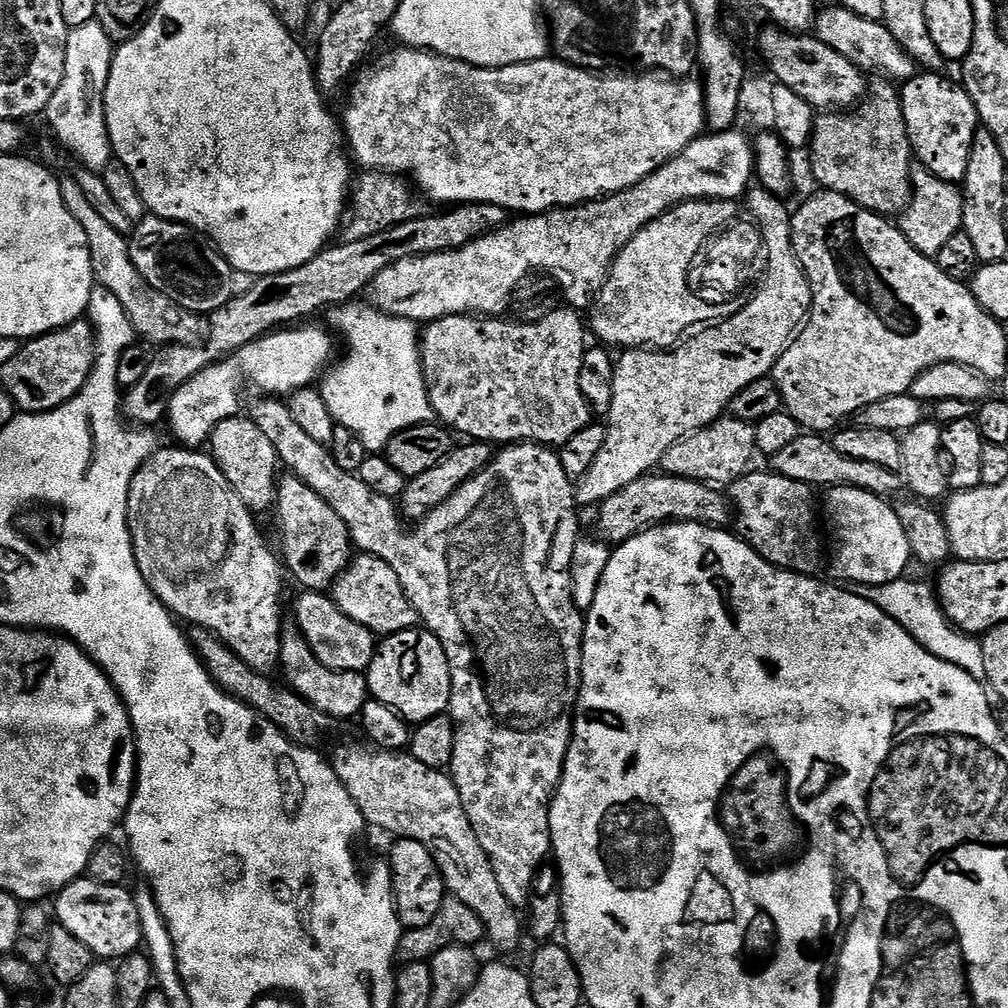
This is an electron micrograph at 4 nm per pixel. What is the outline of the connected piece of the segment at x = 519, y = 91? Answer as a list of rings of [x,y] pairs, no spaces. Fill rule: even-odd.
[[[400,46],[397,49],[397,52],[390,53],[377,68],[370,69],[360,81],[357,79],[351,85],[352,97],[348,100],[344,120],[342,116],[342,131],[350,149],[351,159],[357,165],[360,163],[364,170],[373,172],[386,171],[397,174],[412,172],[411,179],[414,184],[416,179],[415,187],[417,189],[420,187],[430,199],[444,204],[440,206],[493,204],[508,209],[512,214],[539,214],[550,212],[553,208],[575,208],[578,204],[587,204],[590,200],[598,200],[612,196],[615,192],[633,188],[638,182],[654,174],[654,170],[666,166],[666,162],[682,154],[682,150],[686,150],[690,142],[697,140],[706,128],[704,86],[699,79],[677,78],[662,73],[605,74],[603,71],[589,70],[587,67],[576,68],[580,66],[560,58],[531,60],[525,64],[511,64],[505,68],[479,68],[461,60],[451,60],[449,56],[437,56],[431,50],[417,50],[407,46]]]

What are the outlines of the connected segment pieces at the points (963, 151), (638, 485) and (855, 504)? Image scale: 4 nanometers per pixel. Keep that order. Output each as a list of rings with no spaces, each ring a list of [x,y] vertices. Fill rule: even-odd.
[[[917,74],[903,85],[902,91],[899,93],[900,105],[904,108],[904,121],[908,127],[908,137],[912,143],[912,150],[915,159],[919,161],[923,167],[927,168],[933,176],[937,176],[940,172],[952,172],[952,182],[960,182],[965,179],[969,162],[971,162],[972,148],[964,148],[964,136],[960,138],[960,148],[954,148],[952,140],[954,134],[952,128],[956,126],[964,126],[964,128],[980,128],[982,121],[980,113],[976,111],[976,102],[973,93],[969,92],[967,87],[961,86],[959,83],[951,84],[948,80],[943,80],[940,76],[923,76]],[[954,114],[968,114],[968,118],[962,116],[954,116]],[[960,154],[960,166],[956,162],[956,156]],[[950,156],[950,158],[948,158]]]
[[[649,474],[630,482],[630,486],[622,486],[618,494],[610,494],[604,503],[599,505],[600,532],[609,545],[624,544],[630,538],[637,536],[648,528],[654,528],[657,524],[671,524],[673,522],[687,522],[689,524],[707,524],[713,528],[724,528],[731,525],[734,520],[732,501],[719,487],[709,486],[703,480],[687,480],[684,476],[671,474]]]
[[[850,486],[827,489],[826,496],[828,501],[825,504],[823,501],[822,508],[828,511],[828,520],[836,531],[833,574],[841,576],[844,579],[841,581],[848,584],[885,584],[901,579],[914,557],[895,507],[885,497]]]

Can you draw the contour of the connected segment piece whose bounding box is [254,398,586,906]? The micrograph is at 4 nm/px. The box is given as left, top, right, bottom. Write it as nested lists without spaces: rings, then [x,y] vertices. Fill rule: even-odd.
[[[264,398],[264,401],[256,408],[254,419],[258,430],[262,430],[262,434],[266,434],[266,438],[270,438],[270,446],[274,446],[277,461],[283,467],[285,464],[291,475],[302,478],[302,482],[306,482],[306,486],[310,486],[310,490],[317,492],[338,514],[338,518],[342,518],[342,522],[346,522],[348,532],[352,535],[353,545],[361,553],[376,556],[382,562],[386,562],[394,570],[394,574],[398,574],[398,578],[402,582],[402,590],[408,595],[409,602],[414,606],[417,617],[422,621],[423,627],[427,631],[430,632],[434,628],[468,628],[468,632],[472,632],[472,636],[476,636],[476,632],[480,632],[480,636],[476,636],[476,640],[480,640],[480,652],[484,652],[484,664],[488,664],[488,672],[492,672],[492,676],[496,676],[496,672],[504,672],[504,676],[500,676],[500,680],[504,680],[504,684],[512,684],[512,688],[516,688],[516,668],[520,668],[520,692],[528,692],[528,732],[520,732],[520,736],[508,736],[508,740],[468,740],[468,744],[484,744],[484,748],[468,748],[468,752],[464,752],[464,740],[460,740],[460,748],[454,748],[450,775],[457,786],[458,793],[461,794],[462,806],[469,816],[470,825],[476,832],[482,848],[489,856],[489,862],[493,866],[493,872],[497,876],[502,893],[512,905],[527,905],[532,894],[534,881],[538,876],[536,867],[547,856],[549,859],[552,852],[550,810],[552,809],[552,798],[556,795],[556,788],[560,785],[560,779],[564,773],[564,759],[568,753],[568,743],[572,741],[572,721],[576,710],[576,699],[580,693],[580,663],[582,662],[584,622],[586,619],[585,613],[576,607],[571,591],[556,592],[556,584],[562,583],[563,580],[565,583],[565,569],[557,566],[548,568],[544,565],[544,556],[554,556],[553,553],[548,551],[548,540],[557,540],[558,522],[560,516],[564,516],[564,512],[560,512],[560,508],[564,508],[564,504],[560,504],[560,500],[564,500],[564,496],[556,496],[556,504],[552,504],[552,492],[564,492],[564,476],[560,476],[562,462],[559,455],[551,447],[531,442],[517,442],[501,447],[493,455],[492,461],[477,476],[471,476],[449,500],[441,502],[430,515],[419,521],[413,527],[416,529],[409,536],[404,536],[403,526],[405,527],[405,525],[403,523],[400,523],[401,525],[392,524],[393,501],[382,494],[374,494],[374,490],[370,490],[370,486],[366,486],[366,482],[362,482],[357,473],[342,470],[342,466],[338,466],[338,462],[334,462],[331,447],[326,444],[319,444],[310,438],[310,435],[306,434],[299,426],[291,407],[283,399]],[[488,744],[496,744],[496,752],[488,752]]]

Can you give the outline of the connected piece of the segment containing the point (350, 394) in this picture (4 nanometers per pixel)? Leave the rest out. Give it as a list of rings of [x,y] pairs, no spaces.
[[[367,302],[341,304],[331,309],[330,316],[331,327],[348,339],[348,357],[323,381],[325,404],[335,423],[357,436],[368,453],[383,453],[394,434],[431,421],[434,416],[424,380],[417,321],[380,312]]]

